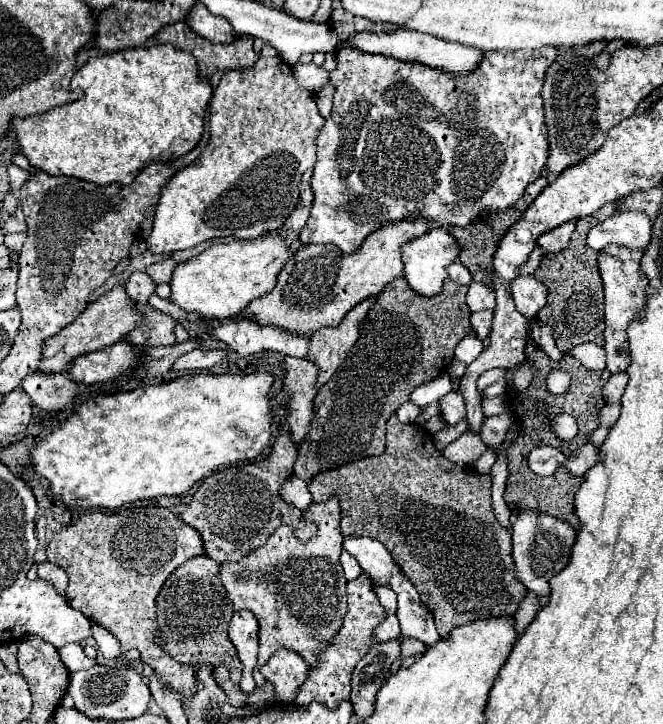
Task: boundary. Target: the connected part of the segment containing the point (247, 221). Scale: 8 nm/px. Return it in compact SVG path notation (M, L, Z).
M261 56L253 68L225 72L209 104L209 142L199 154L197 166L179 170L161 190L155 208L153 230L145 240L147 250L165 256L177 250L193 248L213 238L259 238L281 228L293 208L299 204L299 182L307 168L315 166L315 136L323 118L315 104L315 94L301 88L283 58Z

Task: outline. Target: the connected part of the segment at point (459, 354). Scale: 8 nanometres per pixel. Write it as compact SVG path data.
M471 334L471 336L465 336L463 342L457 344L455 358L461 360L465 366L469 366L481 352L483 352L483 342L475 334Z

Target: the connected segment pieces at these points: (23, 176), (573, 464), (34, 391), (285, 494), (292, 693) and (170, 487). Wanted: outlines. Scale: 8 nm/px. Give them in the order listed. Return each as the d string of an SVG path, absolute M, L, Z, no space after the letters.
M11 164L9 166L9 182L11 182L11 190L15 190L15 194L19 192L19 188L29 180L29 172Z
M583 444L576 454L570 456L564 462L564 466L569 468L569 472L573 476L583 476L591 466L595 466L595 462L599 462L601 454L597 446L591 444Z
M37 370L23 378L21 386L39 408L49 412L59 412L67 408L67 402L77 396L77 384L71 382L65 374L49 376Z
M291 476L287 484L283 484L283 488L279 488L279 494L283 500L287 500L287 504L295 506L295 508L307 508L311 504L311 494L307 490L307 482Z
M279 650L279 654L271 656L271 660L265 666L267 670L261 670L261 674L269 682L273 682L277 702L293 704L299 686L307 680L309 668L305 660L291 650Z
M269 372L189 374L163 384L97 396L81 404L61 428L53 430L37 448L31 450L35 472L51 482L55 498L71 510L113 510L125 502L141 498L187 494L195 482L217 468L261 458L271 440L273 382L275 376Z

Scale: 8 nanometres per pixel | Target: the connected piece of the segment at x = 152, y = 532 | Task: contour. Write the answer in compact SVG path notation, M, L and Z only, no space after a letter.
M133 506L133 512L121 510L121 512L85 512L81 514L73 524L63 528L53 536L53 540L47 546L47 560L51 564L57 564L63 568L69 576L69 588L67 588L67 602L83 612L89 620L105 626L115 638L121 642L121 650L137 648L141 652L141 660L151 664L151 668L163 678L165 684L179 690L183 700L195 694L195 672L191 666L183 666L167 654L167 650L161 648L157 642L157 616L155 616L155 598L175 568L179 568L185 560L203 554L203 542L201 536L195 534L191 526L181 522L179 516L171 514L165 508L159 506Z

